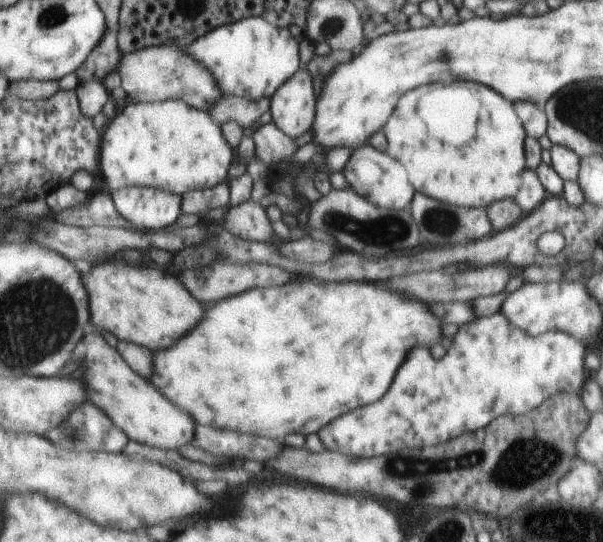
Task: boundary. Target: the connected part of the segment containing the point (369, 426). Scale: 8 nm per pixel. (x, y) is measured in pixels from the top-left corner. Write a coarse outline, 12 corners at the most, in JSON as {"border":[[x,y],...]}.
{"border":[[500,312],[412,350],[326,450],[434,446],[585,383],[585,343]]}

